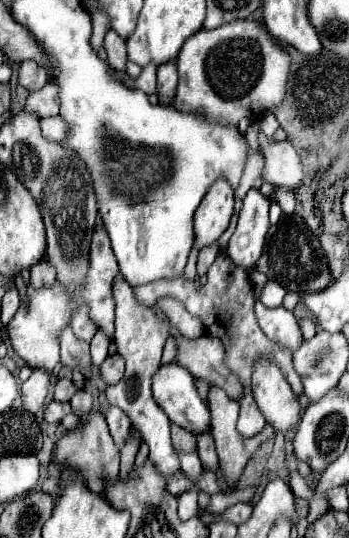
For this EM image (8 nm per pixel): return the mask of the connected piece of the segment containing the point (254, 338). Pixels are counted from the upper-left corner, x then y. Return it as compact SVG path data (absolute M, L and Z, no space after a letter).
M217 257L215 259L215 273L209 273L209 279L207 283L197 291L195 289L195 283L193 281L187 281L183 277L177 277L177 279L159 279L159 281L153 281L149 285L143 285L143 287L137 287L135 289L135 297L141 301L141 303L147 303L147 305L155 305L157 299L161 297L175 297L177 301L181 301L185 305L185 309L199 317L205 325L205 331L209 335L215 335L219 337L221 341L227 341L225 347L227 347L227 365L231 367L231 371L235 375L239 375L243 387L245 387L245 397L241 401L241 411L239 411L239 433L243 437L253 437L257 435L263 427L265 427L265 419L263 419L263 413L257 409L255 401L253 401L253 395L251 395L251 389L249 389L249 383L251 383L251 361L249 361L249 351L253 351L253 357L257 359L259 355L267 355L269 359L273 359L283 375L287 377L289 385L295 389L295 393L299 395L303 391L303 385L301 385L301 379L299 375L295 373L293 369L293 363L291 363L291 355L287 355L285 351L281 351L281 347L273 341L269 341L263 331L259 329L257 325L257 319L255 319L255 313L253 313L253 305L255 305L255 295L253 295L253 287L249 283L249 277L247 277L247 271L243 267L237 267L235 263L231 263L229 257Z

